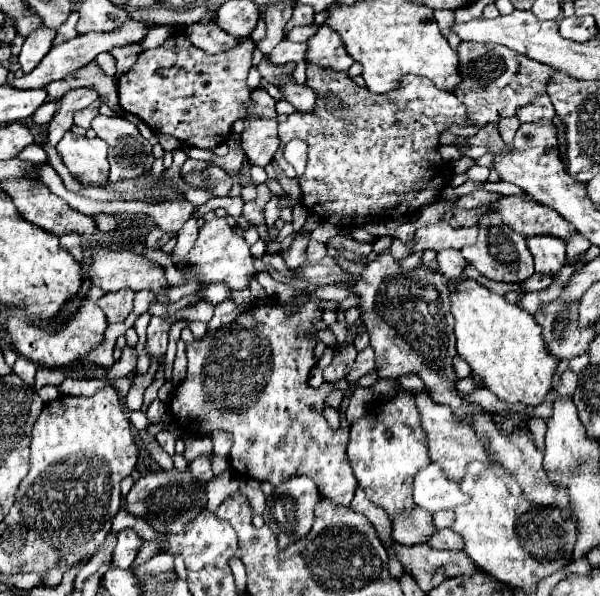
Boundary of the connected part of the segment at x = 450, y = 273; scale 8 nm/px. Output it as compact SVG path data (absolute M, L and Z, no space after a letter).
M448 248L448 250L440 250L436 254L436 266L438 266L440 274L444 274L450 280L456 280L456 278L460 278L460 272L466 266L466 260L462 258L460 250Z

